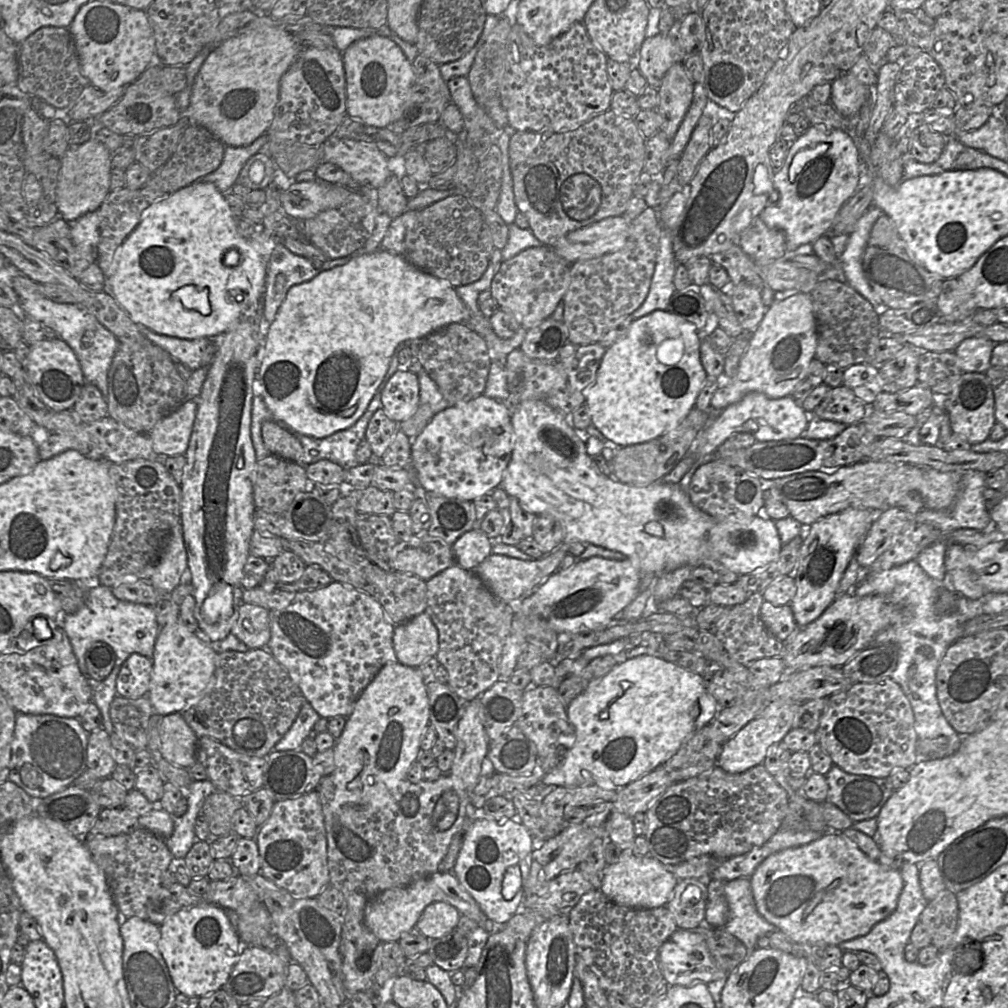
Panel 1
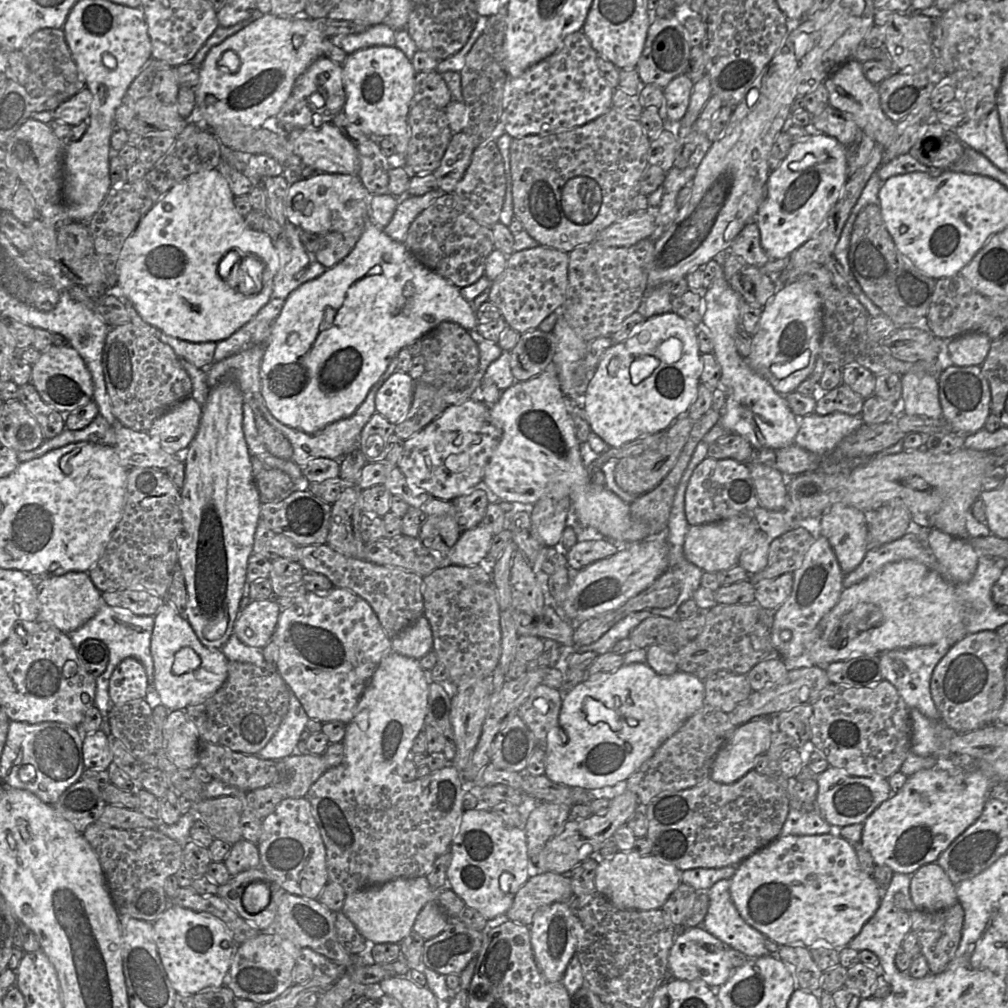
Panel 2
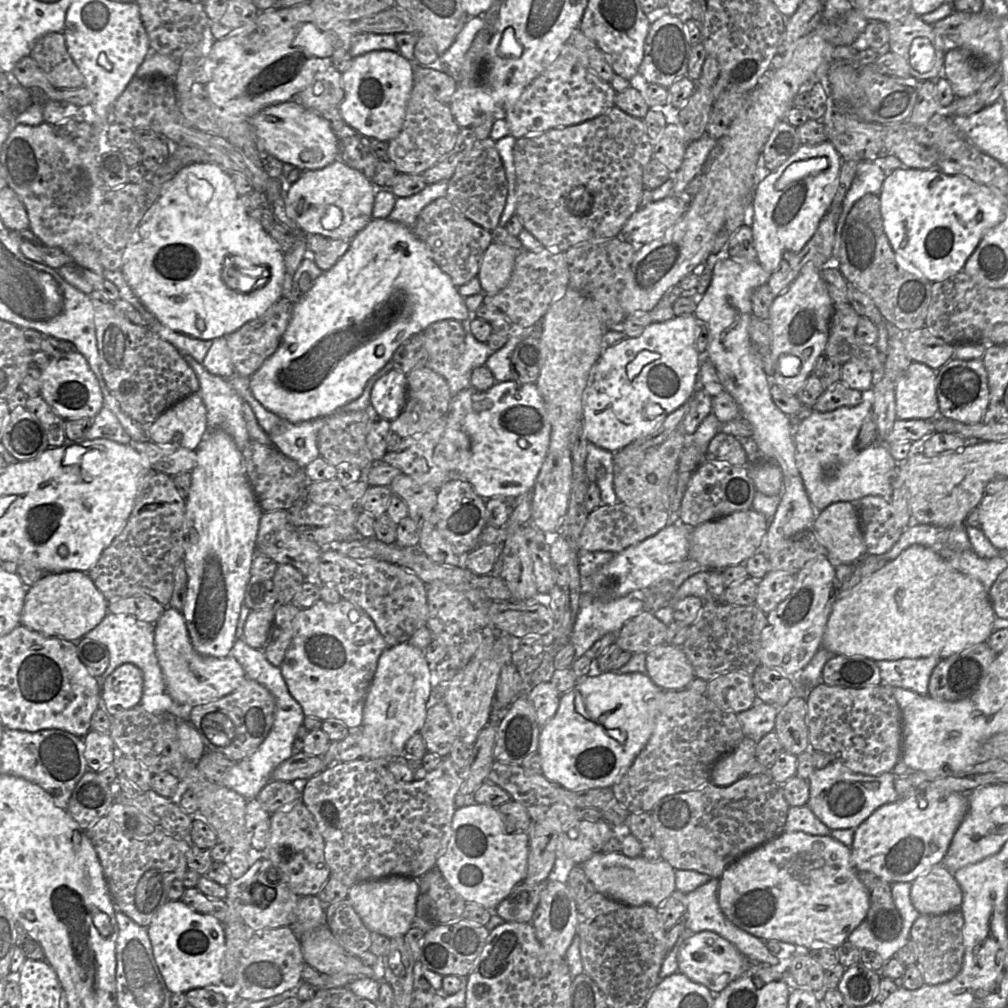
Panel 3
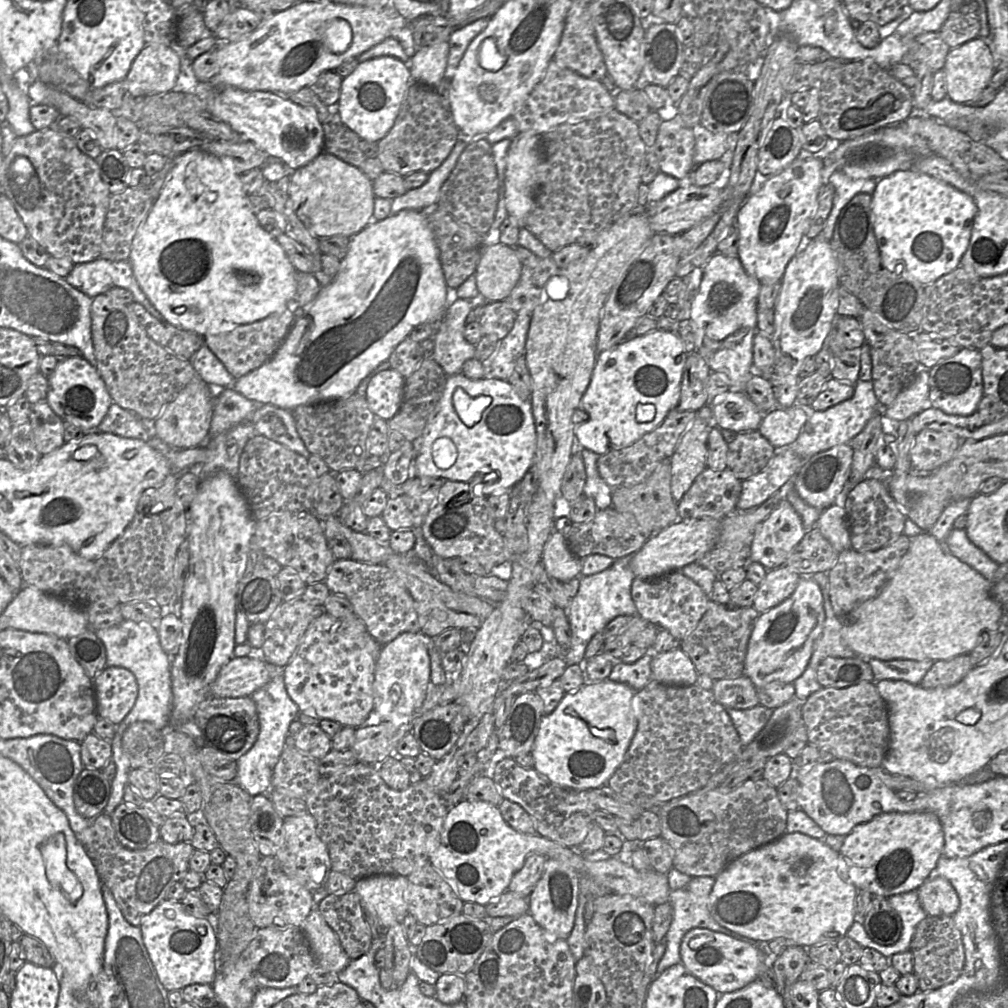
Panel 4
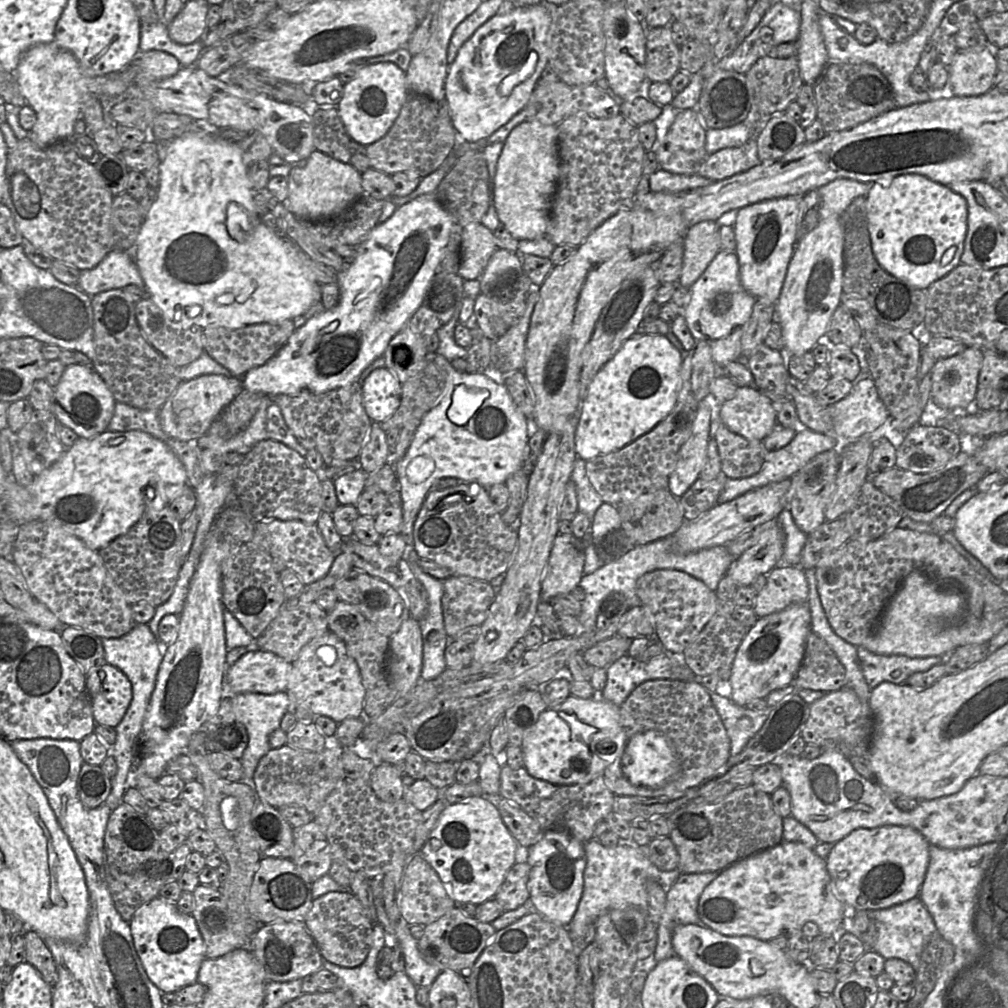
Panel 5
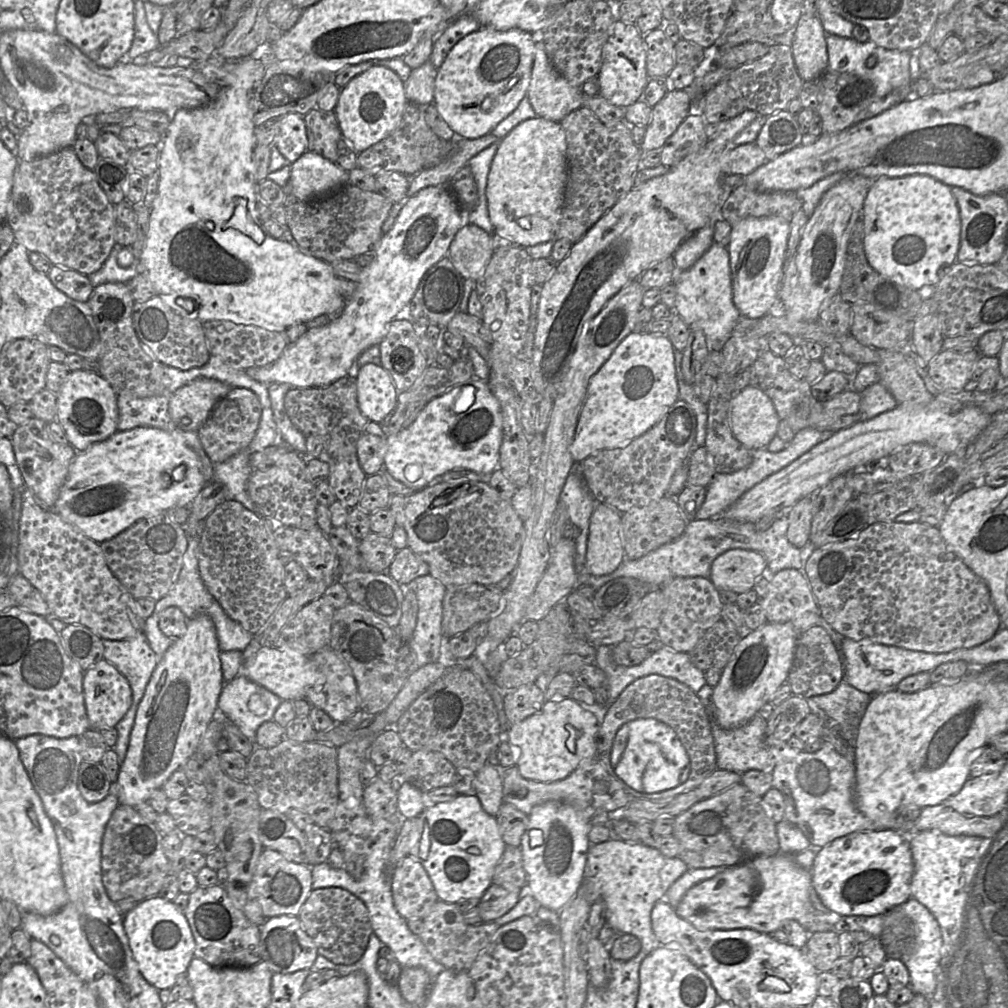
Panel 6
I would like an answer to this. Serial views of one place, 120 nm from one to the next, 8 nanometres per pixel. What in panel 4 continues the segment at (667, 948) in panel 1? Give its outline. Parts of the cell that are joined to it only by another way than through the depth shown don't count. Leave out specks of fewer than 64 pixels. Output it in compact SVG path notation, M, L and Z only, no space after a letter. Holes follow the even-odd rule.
M693 928L682 939L681 963L720 995L742 989L757 980L758 968L765 957L765 951L759 945L766 947L766 944L743 941L707 928Z

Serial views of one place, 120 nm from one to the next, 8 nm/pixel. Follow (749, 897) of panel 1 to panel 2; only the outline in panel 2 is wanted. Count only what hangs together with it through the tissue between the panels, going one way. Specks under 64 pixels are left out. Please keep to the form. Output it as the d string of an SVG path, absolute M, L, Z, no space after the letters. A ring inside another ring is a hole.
M721 879L705 891L709 897L709 907L702 924L697 927L704 928L729 947L744 953L749 958L774 955L764 946L766 936L747 924L739 914L731 898L730 885L731 879Z

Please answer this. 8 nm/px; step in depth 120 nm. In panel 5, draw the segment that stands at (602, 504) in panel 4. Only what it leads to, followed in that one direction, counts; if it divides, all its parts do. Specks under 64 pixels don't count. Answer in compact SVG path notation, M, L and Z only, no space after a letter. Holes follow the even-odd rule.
M578 457L576 458L570 479L576 486L578 511L586 514L593 520L597 509L601 506L603 500L594 489L586 474L585 460Z

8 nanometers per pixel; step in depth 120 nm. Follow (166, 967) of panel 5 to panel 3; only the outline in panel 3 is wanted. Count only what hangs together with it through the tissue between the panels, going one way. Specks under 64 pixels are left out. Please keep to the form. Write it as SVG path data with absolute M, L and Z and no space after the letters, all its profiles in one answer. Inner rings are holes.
M181 900L167 901L147 927L153 956L171 993L219 985L221 963L225 954L223 924L215 917L199 913Z

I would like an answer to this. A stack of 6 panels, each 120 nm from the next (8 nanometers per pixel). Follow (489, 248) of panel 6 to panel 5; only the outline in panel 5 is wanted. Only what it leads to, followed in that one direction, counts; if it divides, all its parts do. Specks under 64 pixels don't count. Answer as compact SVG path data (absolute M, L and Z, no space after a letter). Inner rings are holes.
M470 223L461 229L460 234L458 274L464 280L479 280L497 249L494 233L481 223Z

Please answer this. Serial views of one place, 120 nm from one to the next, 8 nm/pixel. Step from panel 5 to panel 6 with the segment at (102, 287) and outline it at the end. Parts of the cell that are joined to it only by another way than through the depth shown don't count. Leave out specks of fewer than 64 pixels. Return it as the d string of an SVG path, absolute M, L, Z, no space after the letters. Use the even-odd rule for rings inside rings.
M115 243L104 265L88 278L95 288L104 283L128 283L141 272L141 260L135 261L128 268L120 267L117 261L118 254L124 246Z

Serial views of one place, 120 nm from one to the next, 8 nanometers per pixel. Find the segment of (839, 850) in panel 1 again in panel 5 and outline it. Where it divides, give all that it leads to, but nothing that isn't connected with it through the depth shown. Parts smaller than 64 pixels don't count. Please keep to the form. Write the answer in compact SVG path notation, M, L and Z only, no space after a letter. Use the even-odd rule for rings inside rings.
M800 842L781 843L740 859L723 869L703 890L697 907L703 926L726 936L751 936L769 941L801 931L807 922L815 923L820 934L839 935L846 906L837 897L827 870L826 860Z

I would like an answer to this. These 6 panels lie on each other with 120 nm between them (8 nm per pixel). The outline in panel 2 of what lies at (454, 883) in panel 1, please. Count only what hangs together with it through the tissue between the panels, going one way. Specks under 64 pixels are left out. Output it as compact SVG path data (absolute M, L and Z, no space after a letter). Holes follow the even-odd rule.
M426 876L396 878L347 894L342 912L371 943L401 943L413 930L416 918L429 901L437 901L441 890L433 889Z

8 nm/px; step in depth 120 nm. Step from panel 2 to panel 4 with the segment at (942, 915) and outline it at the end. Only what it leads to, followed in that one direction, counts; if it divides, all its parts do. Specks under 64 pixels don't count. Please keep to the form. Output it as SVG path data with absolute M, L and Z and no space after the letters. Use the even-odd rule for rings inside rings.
M930 916L923 919L916 928L910 944L913 955L913 973L918 981L919 991L938 989L955 981L961 974L964 962L962 936L952 916Z

